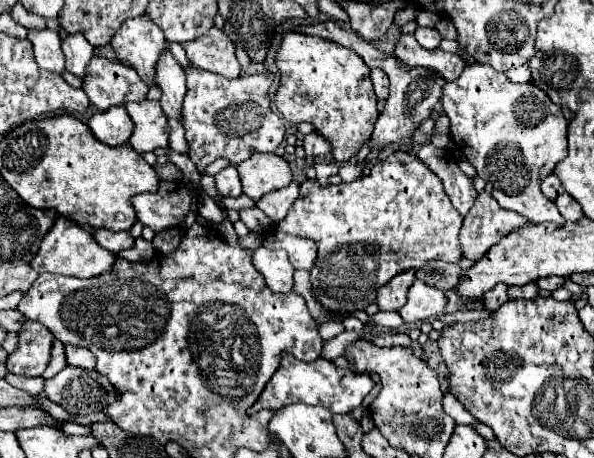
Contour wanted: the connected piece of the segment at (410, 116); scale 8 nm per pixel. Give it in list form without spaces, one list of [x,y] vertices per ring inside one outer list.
[[[334,21],[298,27],[296,31],[330,39],[330,41],[334,41],[334,43],[338,43],[338,45],[342,45],[342,47],[348,47],[348,49],[352,49],[354,53],[358,53],[370,69],[374,69],[374,67],[382,69],[382,71],[388,75],[388,79],[390,79],[390,97],[388,97],[388,101],[386,101],[386,105],[384,105],[384,111],[380,113],[380,117],[378,117],[378,121],[376,121],[376,125],[374,125],[372,139],[374,139],[378,145],[386,145],[386,143],[404,143],[404,145],[410,145],[412,133],[416,131],[418,123],[430,117],[434,105],[436,105],[438,99],[442,97],[442,89],[444,89],[446,81],[444,81],[440,75],[434,75],[434,71],[430,71],[428,67],[408,67],[408,65],[402,63],[400,59],[382,53],[382,51],[376,49],[372,43],[364,41],[362,37],[358,37],[352,29],[340,27],[340,25],[334,23]]]

